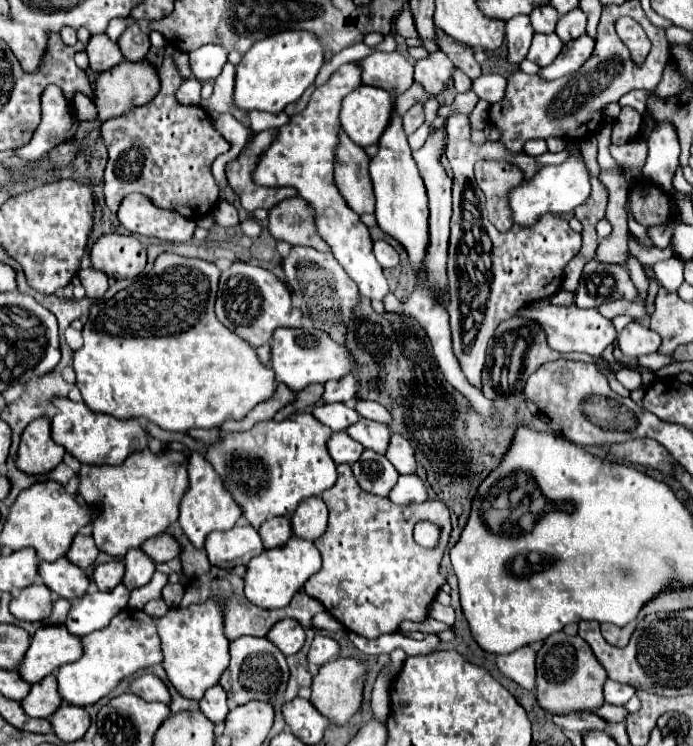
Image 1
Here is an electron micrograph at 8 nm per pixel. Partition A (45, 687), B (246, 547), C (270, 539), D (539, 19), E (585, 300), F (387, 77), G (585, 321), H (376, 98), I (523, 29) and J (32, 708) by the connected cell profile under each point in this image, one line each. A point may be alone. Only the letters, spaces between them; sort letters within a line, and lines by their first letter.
A J
B
C
D
E
F
G
H
I

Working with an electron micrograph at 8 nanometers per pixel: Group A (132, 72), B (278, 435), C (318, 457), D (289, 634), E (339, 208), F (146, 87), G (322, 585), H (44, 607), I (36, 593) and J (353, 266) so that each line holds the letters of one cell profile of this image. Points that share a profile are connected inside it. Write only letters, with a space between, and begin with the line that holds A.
A F
B C
D
E J
G
H I

